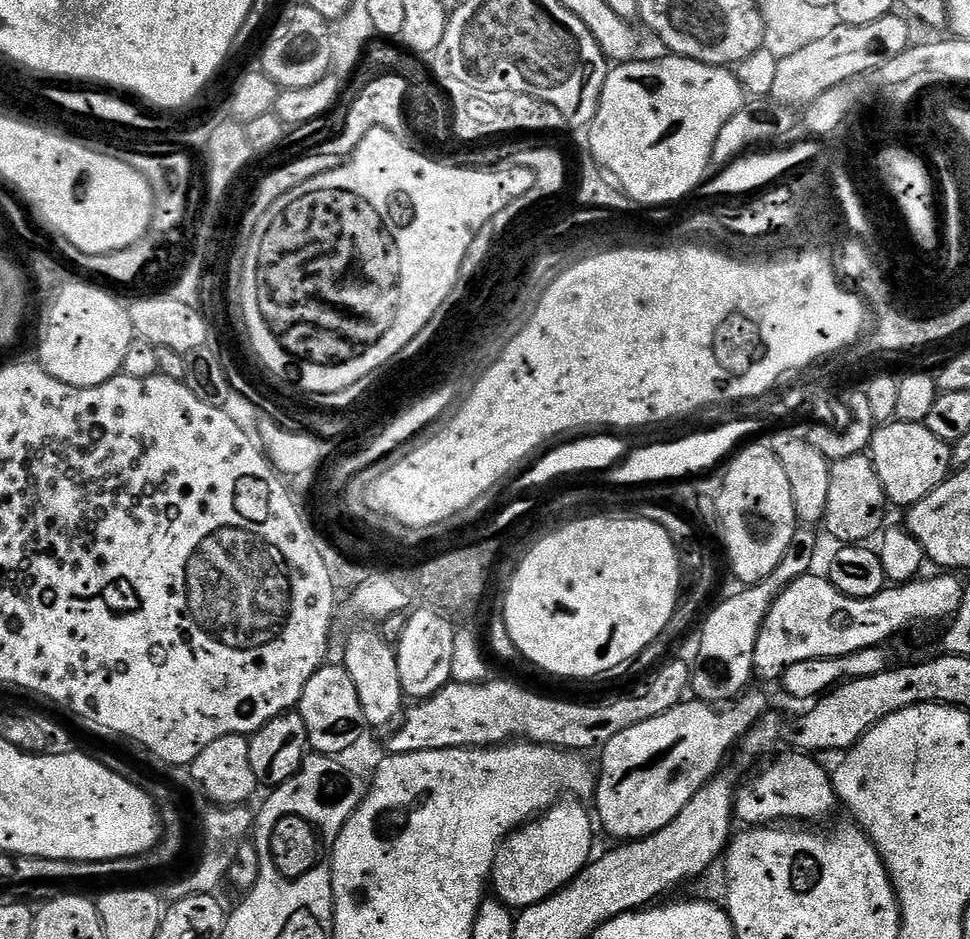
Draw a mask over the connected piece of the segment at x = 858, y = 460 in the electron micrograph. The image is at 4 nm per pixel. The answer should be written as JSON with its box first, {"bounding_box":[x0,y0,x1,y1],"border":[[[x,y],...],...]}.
{"bounding_box":[822,454,890,545],"border":[[[854,454],[854,458],[833,460],[831,466],[830,491],[822,528],[834,539],[841,540],[841,545],[863,545],[885,527],[884,515],[890,511],[888,495],[882,490],[882,482],[878,482],[878,470],[874,470],[874,462],[868,454]]]}

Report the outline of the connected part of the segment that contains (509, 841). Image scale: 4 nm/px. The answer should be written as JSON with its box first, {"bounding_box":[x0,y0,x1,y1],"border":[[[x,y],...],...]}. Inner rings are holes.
{"bounding_box":[490,798,594,910],"border":[[[572,798],[557,802],[539,818],[529,820],[505,839],[492,863],[490,888],[496,891],[493,892],[495,899],[513,910],[529,908],[553,896],[559,888],[565,888],[588,865],[594,856],[594,820],[580,804],[583,803]]]}

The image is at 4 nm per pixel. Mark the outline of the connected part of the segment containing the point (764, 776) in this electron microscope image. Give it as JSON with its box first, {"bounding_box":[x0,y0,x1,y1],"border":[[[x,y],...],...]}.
{"bounding_box":[734,750,838,826],"border":[[[787,750],[781,756],[768,760],[760,768],[757,776],[749,778],[736,789],[734,816],[744,826],[776,826],[781,822],[796,822],[792,820],[824,820],[835,808],[838,808],[836,791],[832,785],[832,772],[819,764],[817,757],[805,754],[799,750]]]}

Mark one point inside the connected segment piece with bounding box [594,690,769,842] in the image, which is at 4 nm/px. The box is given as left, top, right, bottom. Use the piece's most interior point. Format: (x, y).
(647, 773)

